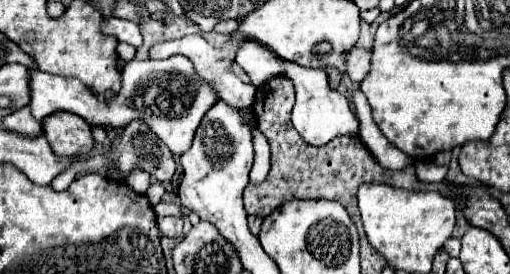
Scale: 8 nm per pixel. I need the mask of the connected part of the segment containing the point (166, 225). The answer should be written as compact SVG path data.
M162 217L158 219L158 229L162 235L182 235L182 219L180 217Z

